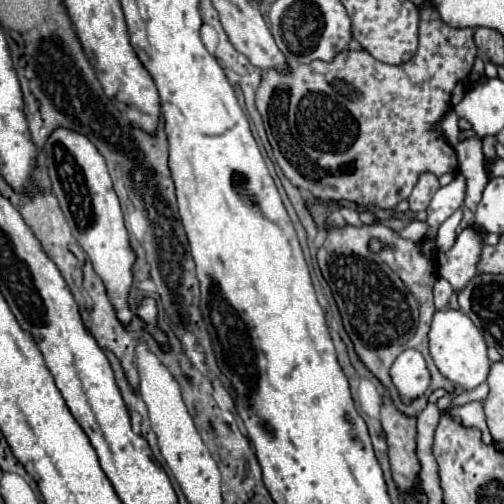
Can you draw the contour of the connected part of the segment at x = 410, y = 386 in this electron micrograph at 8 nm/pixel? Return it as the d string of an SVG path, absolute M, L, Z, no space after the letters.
M406 349L404 353L400 353L400 357L394 361L390 369L390 375L406 403L420 397L430 385L426 361L416 349Z

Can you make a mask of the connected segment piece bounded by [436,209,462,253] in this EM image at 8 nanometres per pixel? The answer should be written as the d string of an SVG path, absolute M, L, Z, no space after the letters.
M462 209L454 211L454 213L440 225L438 235L436 235L436 249L438 249L440 253L446 253L446 251L454 245L454 241L456 241L456 227L458 227L460 219L462 219Z

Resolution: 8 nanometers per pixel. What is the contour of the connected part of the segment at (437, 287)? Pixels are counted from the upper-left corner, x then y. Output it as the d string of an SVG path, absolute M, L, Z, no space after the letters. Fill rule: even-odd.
M438 277L436 283L434 283L434 307L436 307L436 311L440 311L440 309L444 309L448 305L448 299L450 299L452 293L454 291L452 291L450 283L446 279Z

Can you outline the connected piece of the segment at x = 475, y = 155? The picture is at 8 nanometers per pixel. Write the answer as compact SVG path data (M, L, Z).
M468 137L456 145L458 155L458 171L466 179L466 199L464 205L470 211L476 211L476 205L482 199L482 191L488 183L488 173L484 169L484 153L482 141L478 137Z

